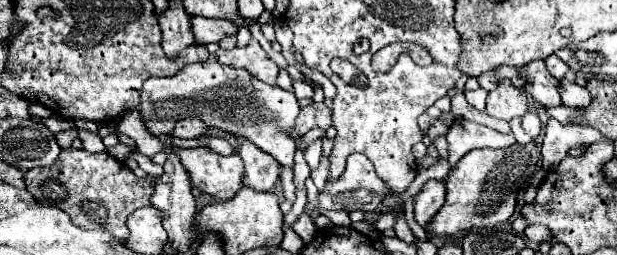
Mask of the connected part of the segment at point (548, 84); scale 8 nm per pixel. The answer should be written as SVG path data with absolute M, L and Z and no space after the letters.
M535 60L535 62L527 64L525 68L521 68L521 74L527 78L525 92L531 94L531 98L535 102L539 102L541 106L547 106L547 108L563 106L561 92L559 92L561 82L547 72L543 60Z

